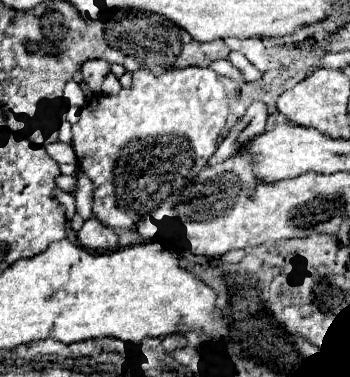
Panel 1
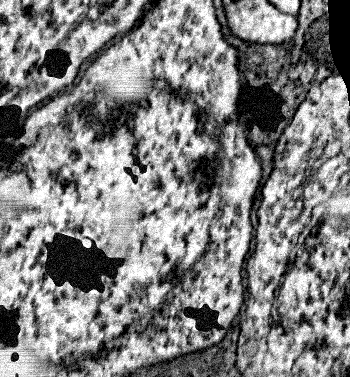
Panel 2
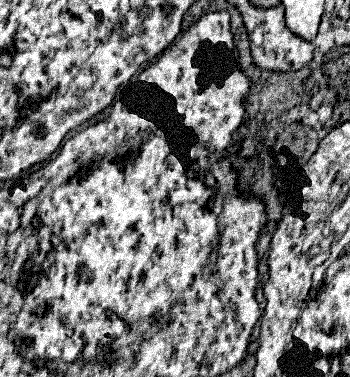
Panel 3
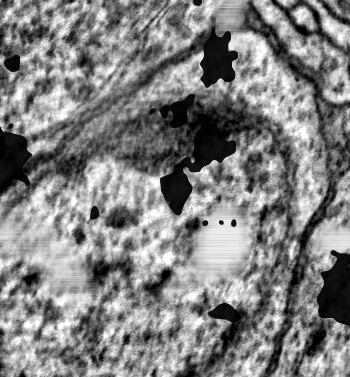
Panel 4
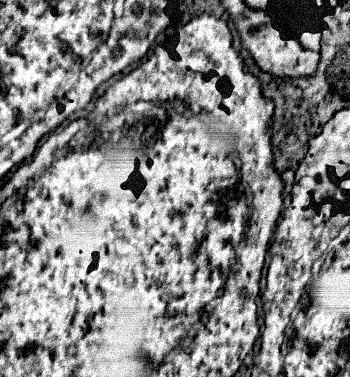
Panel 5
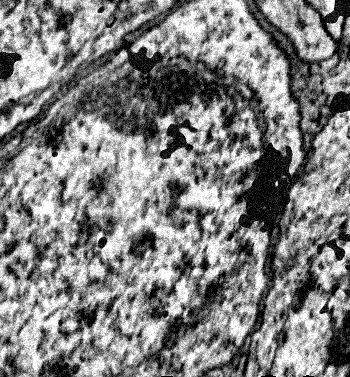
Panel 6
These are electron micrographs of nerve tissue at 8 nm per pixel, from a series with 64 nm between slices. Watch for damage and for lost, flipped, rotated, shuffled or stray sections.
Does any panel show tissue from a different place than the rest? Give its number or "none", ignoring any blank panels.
1

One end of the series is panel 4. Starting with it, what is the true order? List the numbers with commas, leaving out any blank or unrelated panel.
4, 6, 5, 2, 3

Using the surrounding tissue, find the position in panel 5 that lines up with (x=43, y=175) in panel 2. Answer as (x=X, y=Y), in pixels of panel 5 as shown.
(x=58, y=206)

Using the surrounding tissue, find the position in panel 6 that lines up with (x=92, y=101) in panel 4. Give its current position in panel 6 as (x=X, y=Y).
(x=70, y=65)

